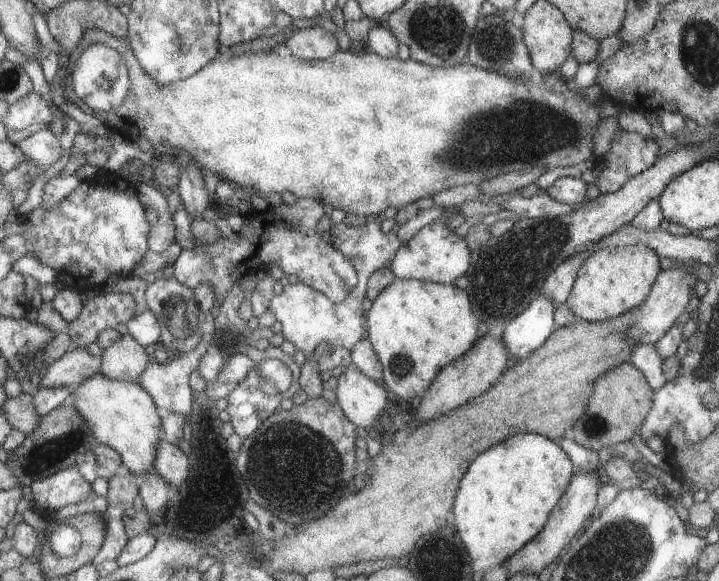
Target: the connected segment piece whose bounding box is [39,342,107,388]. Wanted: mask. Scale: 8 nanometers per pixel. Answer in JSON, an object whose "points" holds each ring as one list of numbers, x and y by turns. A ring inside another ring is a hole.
{"points":[[98,342,92,343,89,347,78,347,70,351,64,358,48,366,47,373,40,382,40,387,63,387,66,385,75,386,76,388,93,376,103,372,104,355,107,349,100,346]]}

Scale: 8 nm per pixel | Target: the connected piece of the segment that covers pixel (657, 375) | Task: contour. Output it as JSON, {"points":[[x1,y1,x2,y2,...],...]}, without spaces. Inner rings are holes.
{"points":[[655,343,636,345,629,361,642,372,654,392,664,386,667,380,662,370,663,356,657,351]]}

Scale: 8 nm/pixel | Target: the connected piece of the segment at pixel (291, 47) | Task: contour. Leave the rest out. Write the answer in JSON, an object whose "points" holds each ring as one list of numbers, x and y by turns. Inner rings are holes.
{"points":[[307,27,282,38,284,48,306,60,324,60,338,52,336,34,322,27]]}

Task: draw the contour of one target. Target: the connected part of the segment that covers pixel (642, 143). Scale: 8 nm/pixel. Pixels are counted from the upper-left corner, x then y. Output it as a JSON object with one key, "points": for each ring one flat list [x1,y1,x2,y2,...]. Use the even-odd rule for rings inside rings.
{"points":[[621,126,615,130,610,151,602,156,604,164,594,183,601,193,616,192,627,180,650,168,658,151,655,139]]}

